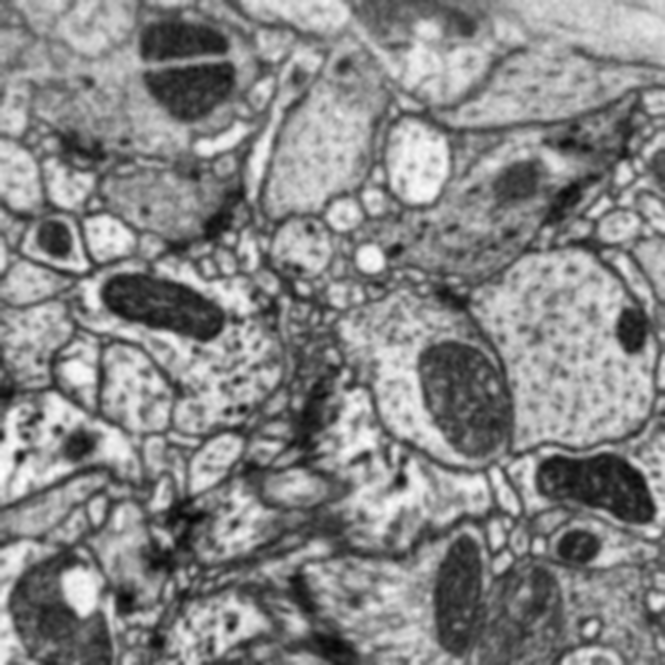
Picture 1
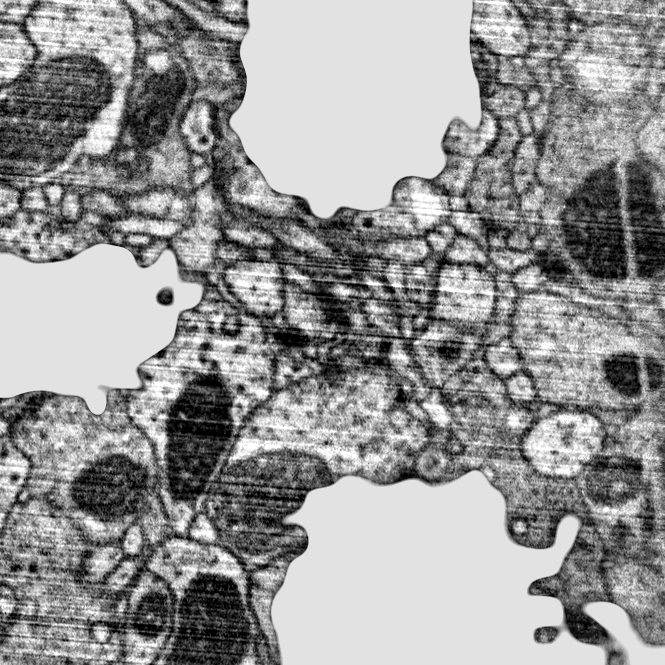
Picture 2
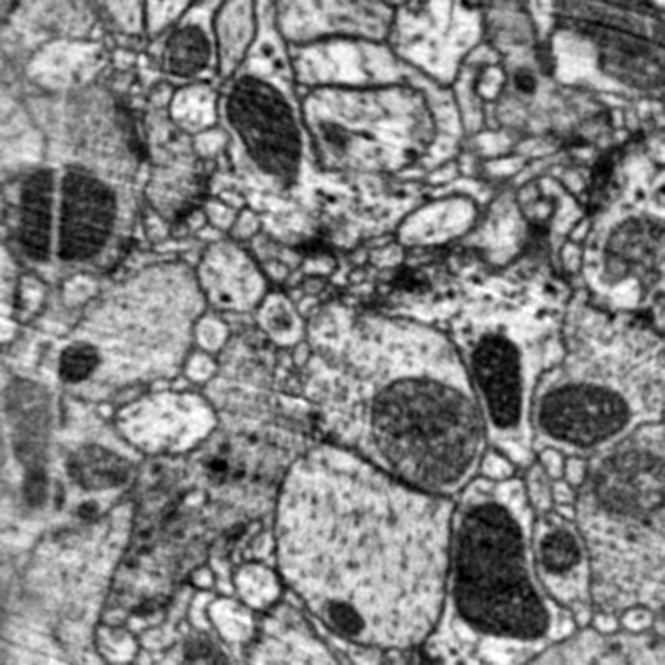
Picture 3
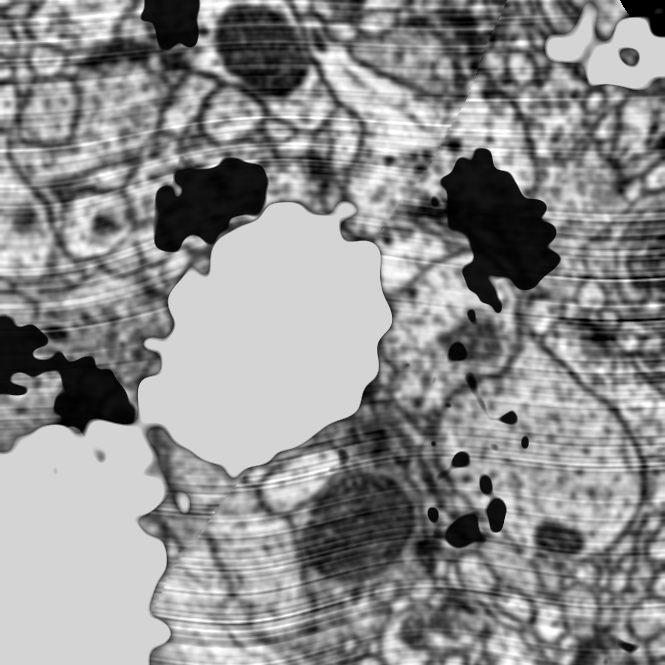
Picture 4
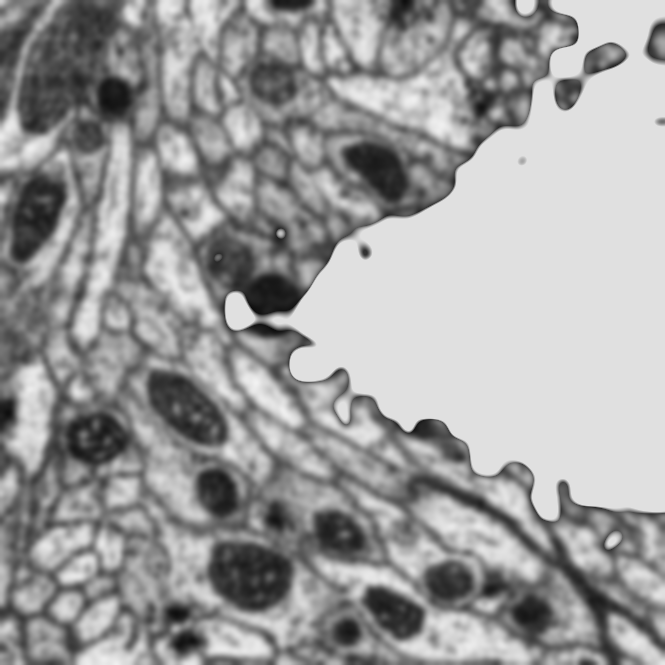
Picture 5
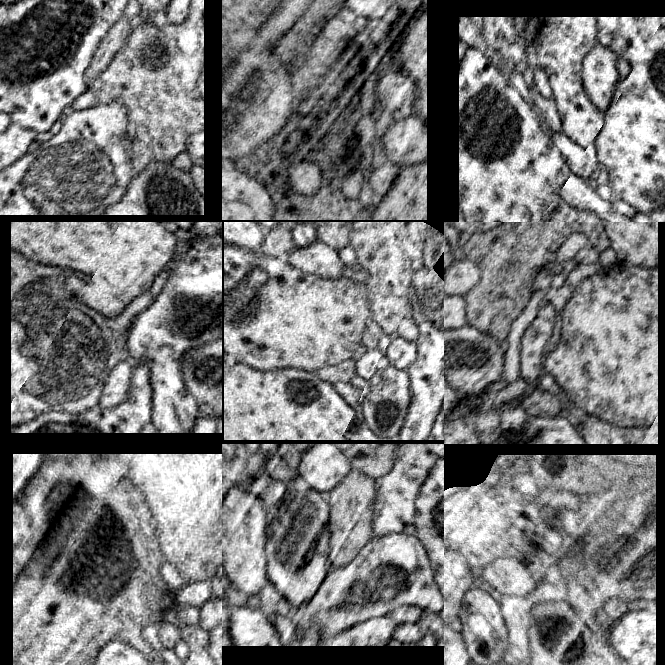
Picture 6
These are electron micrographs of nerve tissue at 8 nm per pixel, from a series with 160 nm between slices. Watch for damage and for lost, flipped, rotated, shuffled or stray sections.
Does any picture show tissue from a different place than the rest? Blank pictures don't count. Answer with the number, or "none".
5

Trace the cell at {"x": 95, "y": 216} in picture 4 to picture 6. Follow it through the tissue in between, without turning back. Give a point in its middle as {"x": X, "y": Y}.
{"x": 326, "y": 467}

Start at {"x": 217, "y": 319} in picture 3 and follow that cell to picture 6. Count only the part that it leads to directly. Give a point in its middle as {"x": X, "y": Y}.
{"x": 451, "y": 314}

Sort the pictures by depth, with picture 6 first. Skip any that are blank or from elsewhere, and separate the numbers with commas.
6, 2, 3, 1, 4

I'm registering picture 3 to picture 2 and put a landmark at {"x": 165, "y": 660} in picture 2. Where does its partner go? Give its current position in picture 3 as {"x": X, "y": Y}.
{"x": 540, "y": 596}

